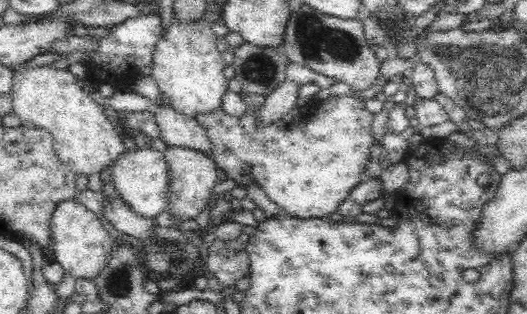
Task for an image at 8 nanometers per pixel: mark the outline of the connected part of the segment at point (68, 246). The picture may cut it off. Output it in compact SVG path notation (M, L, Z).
M64 200L57 205L51 219L52 250L54 260L61 264L66 273L77 279L94 281L107 267L115 244L111 235L103 228L98 216L83 204L74 200Z

